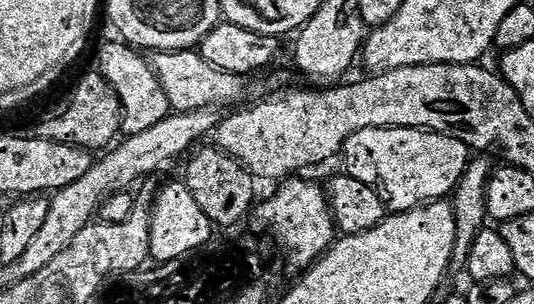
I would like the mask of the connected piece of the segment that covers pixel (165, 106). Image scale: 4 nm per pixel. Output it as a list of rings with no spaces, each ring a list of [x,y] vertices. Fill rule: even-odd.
[[[114,39],[102,47],[101,54],[97,57],[101,64],[98,65],[100,73],[109,80],[121,100],[121,133],[125,137],[134,137],[139,135],[139,131],[148,131],[171,113],[167,91],[157,78],[152,64],[140,56],[144,57],[134,46]]]

